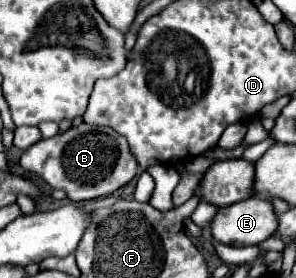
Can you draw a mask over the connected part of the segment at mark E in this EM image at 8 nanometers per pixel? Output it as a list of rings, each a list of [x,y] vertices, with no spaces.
[[[254,195],[220,209],[210,229],[226,245],[258,245],[276,233],[278,215],[272,201]]]

